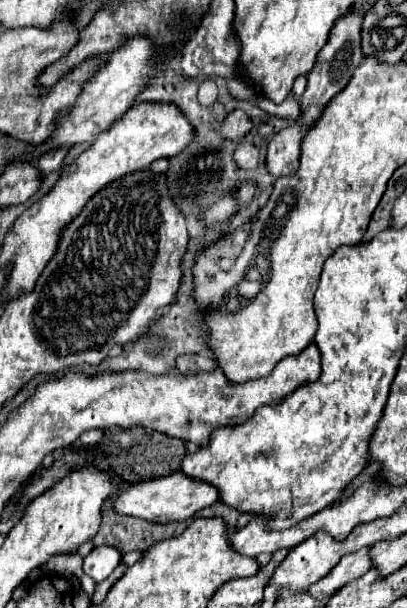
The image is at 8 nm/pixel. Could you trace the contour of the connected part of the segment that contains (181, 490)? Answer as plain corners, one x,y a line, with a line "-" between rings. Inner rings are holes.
179,472
179,474
169,474
167,478
153,478
151,482
137,482
133,486
129,486
127,490
119,492
111,502
113,502
113,510
117,514
165,524
165,522
173,522
173,520
179,522
179,520
193,518
193,514
211,506
217,500
219,500
219,496
213,486
199,482
199,480
191,480

